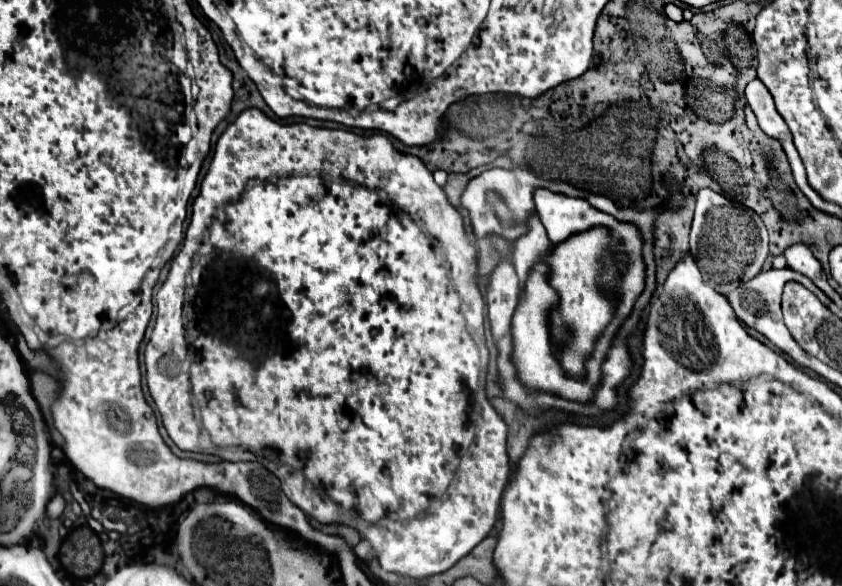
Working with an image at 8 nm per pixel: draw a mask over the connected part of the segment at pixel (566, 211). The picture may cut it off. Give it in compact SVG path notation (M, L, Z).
M535 189L535 207L547 229L551 243L565 241L571 233L579 233L593 225L609 225L613 215L595 209L587 199L569 197L549 189Z

